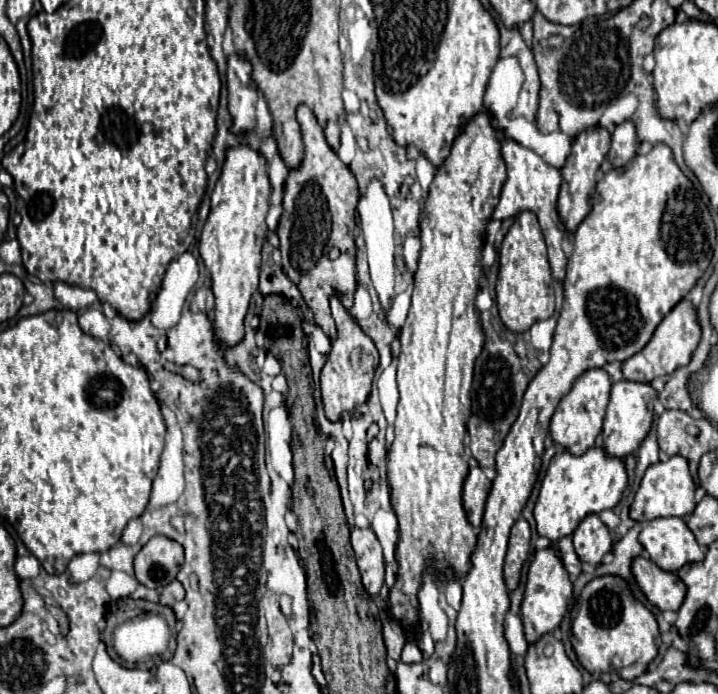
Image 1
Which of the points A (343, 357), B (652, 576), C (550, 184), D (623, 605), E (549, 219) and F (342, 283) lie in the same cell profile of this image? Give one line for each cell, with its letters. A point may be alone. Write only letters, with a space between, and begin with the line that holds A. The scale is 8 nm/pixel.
A
B
C E
D
F

